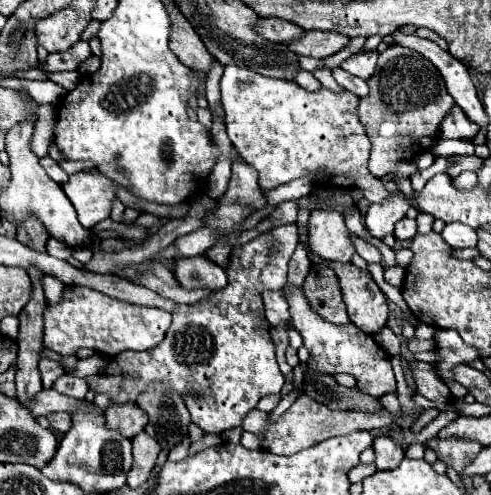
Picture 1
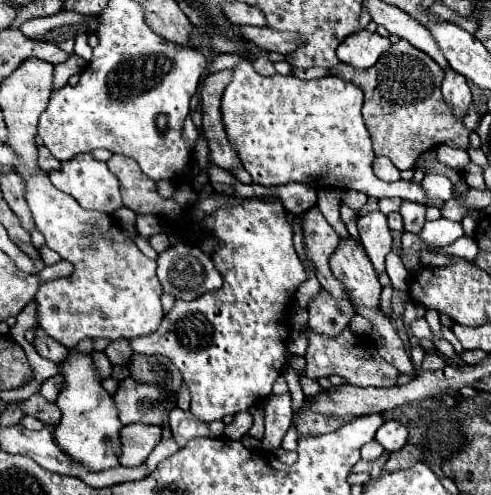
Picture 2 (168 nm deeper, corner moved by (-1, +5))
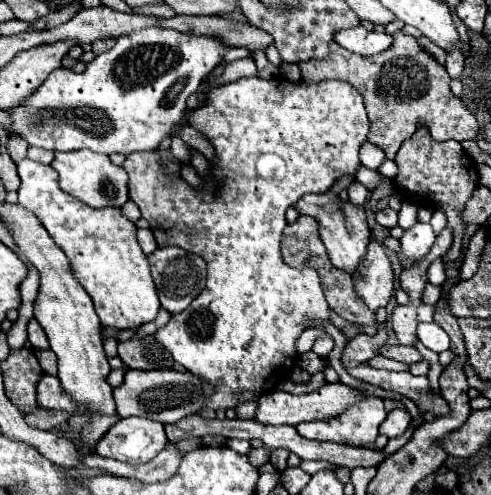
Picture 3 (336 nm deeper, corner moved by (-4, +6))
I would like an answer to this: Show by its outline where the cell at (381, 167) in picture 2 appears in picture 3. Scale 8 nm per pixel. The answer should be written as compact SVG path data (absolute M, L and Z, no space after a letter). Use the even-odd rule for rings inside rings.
M365 142L365 144L361 146L361 164L363 164L365 168L379 170L379 166L383 164L383 160L385 160L385 152L383 152L379 146L375 146L375 144L371 144L371 142Z

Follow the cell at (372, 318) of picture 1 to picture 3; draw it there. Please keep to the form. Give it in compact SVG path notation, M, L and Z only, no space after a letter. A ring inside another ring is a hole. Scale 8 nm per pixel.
M323 192L323 194L305 194L303 198L297 200L295 204L299 214L309 214L313 216L319 226L321 226L321 240L327 248L327 254L331 258L331 262L345 270L351 276L359 276L359 266L367 254L367 244L371 238L367 220L365 220L365 210L363 208L355 208L349 202L341 202L337 194L333 192Z

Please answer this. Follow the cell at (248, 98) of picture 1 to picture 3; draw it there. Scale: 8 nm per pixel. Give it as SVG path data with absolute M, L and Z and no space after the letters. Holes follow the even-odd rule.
M249 76L249 78L241 78L237 82L231 82L231 84L223 84L215 90L209 92L207 96L207 104L203 108L197 108L191 112L189 116L189 124L193 128L197 128L199 132L203 132L215 146L215 152L217 152L217 164L213 164L213 170L211 170L211 178L205 180L205 186L203 190L195 190L191 186L187 186L185 180L181 178L171 178L171 176L165 176L161 172L161 162L159 162L159 154L157 152L135 152L135 154L129 154L123 162L123 168L125 172L129 174L129 200L133 200L139 210L141 210L141 216L145 220L149 220L151 224L151 230L153 230L153 236L157 240L159 246L179 246L183 250L189 250L197 256L201 256L205 262L207 262L207 288L203 290L203 294L199 294L195 298L195 310L183 310L179 314L173 314L171 320L157 330L155 338L159 344L163 344L175 362L179 362L181 366L185 366L191 374L199 376L199 378L205 378L205 382L209 382L215 390L213 394L205 400L205 408L211 408L211 410L227 410L227 408L235 408L235 398L243 392L253 392L255 396L261 396L263 392L269 392L277 380L281 376L287 376L289 370L295 366L295 340L301 336L301 332L309 326L313 326L313 322L317 320L329 320L329 314L327 314L327 300L323 296L323 290L321 290L321 282L319 282L319 274L315 274L315 270L311 268L291 268L283 262L283 256L281 256L281 234L287 226L287 220L285 220L285 212L289 206L293 206L303 194L307 192L327 192L333 182L337 182L339 178L343 176L355 176L359 166L361 166L361 160L359 160L359 150L361 150L361 144L367 142L367 134L369 134L369 118L367 118L367 112L365 112L365 106L363 106L363 96L349 84L349 82L343 82L343 80L325 80L325 82L317 82L317 84L307 84L307 82L289 82L289 80L283 80L283 78L275 78L275 80L263 80L263 78L257 78L257 76Z

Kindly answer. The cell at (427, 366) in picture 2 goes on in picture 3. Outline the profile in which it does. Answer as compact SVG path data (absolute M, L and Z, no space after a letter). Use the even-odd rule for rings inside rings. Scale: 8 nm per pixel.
M381 346L379 354L387 356L387 358L393 358L393 360L407 362L407 364L415 364L415 362L423 360L423 356L419 354L419 350L413 348L413 346L389 346L389 348Z

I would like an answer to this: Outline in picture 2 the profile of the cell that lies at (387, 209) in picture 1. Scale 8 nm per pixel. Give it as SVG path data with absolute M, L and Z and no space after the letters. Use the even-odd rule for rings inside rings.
M372 211L368 215L358 217L358 233L360 241L374 265L376 275L382 275L386 271L384 259L392 249L392 235L386 223L386 215L380 211Z

